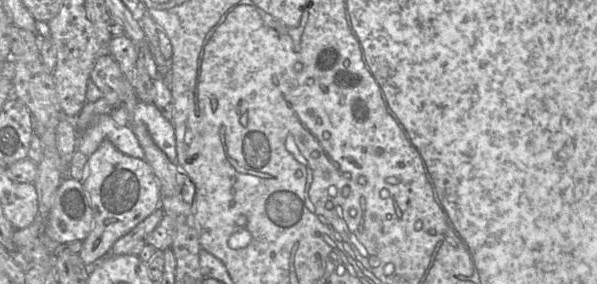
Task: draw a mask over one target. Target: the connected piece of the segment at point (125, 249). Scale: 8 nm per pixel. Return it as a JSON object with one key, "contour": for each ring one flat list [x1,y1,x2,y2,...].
{"contour":[[157,209,131,231,120,237,111,247,107,256,138,255,146,243,147,235,152,232,165,215,163,209]]}

